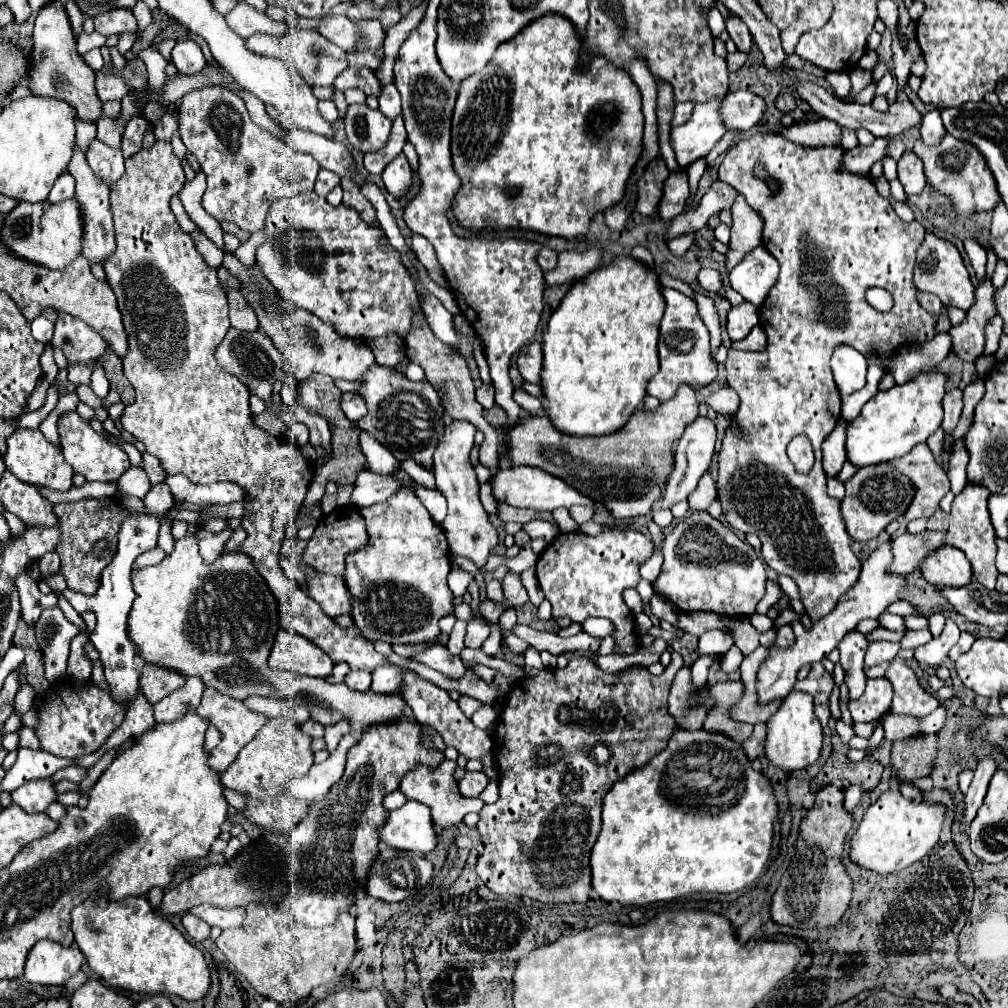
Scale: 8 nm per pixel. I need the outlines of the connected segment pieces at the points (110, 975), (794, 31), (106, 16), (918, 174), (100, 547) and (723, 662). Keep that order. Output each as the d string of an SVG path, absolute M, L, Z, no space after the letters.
M98 889L86 903L72 909L72 931L90 969L108 987L148 995L178 995L186 1001L198 1001L210 989L204 955L170 921L156 915L144 897L110 901L106 889Z
M796 21L796 23L792 23L788 29L784 29L784 31L780 33L784 51L786 51L786 53L794 53L796 41L798 41L798 39L800 39L800 35L802 35L802 33L806 33L806 31L808 31L808 27L804 27L804 23L800 23L800 21Z
M112 9L94 19L94 31L104 37L118 35L118 33L136 33L138 23L130 9Z
M906 151L898 161L898 179L906 191L906 195L920 195L926 187L926 177L922 171L922 161L912 153Z
M114 497L62 503L54 505L52 511L58 517L60 531L60 541L54 551L62 559L62 573L66 577L68 589L86 595L96 593L100 585L100 573L116 553L116 533L120 529L120 521L124 521L124 517L128 517L130 513L116 505Z
M732 647L728 653L724 653L724 655L720 657L720 667L722 667L724 673L734 673L734 671L740 667L742 659L744 659L744 657L742 657L740 649Z

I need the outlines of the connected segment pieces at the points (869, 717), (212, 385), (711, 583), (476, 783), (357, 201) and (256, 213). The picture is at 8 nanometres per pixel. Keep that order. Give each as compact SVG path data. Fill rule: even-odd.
M884 677L868 679L864 695L860 697L860 701L850 701L848 709L854 721L874 723L888 711L890 701L892 701L892 685L888 685Z
M154 141L154 145L152 145L148 151L146 151L146 149L140 149L136 155L128 157L128 159L126 159L126 171L124 171L124 175L122 175L118 181L114 181L114 183L110 185L110 207L112 207L114 229L116 229L116 251L104 261L104 271L106 271L106 283L108 283L108 285L112 287L112 291L116 293L118 309L120 309L120 313L122 313L124 329L126 329L126 333L128 333L128 343L130 343L128 357L122 359L122 361L124 361L124 375L126 375L126 379L130 381L130 385L132 385L134 391L136 391L136 401L134 401L132 405L128 405L126 411L124 411L122 427L124 427L128 433L132 433L136 439L144 441L146 451L152 453L152 455L156 455L156 457L162 461L162 467L166 469L168 475L182 473L182 475L186 475L186 477L188 477L192 483L196 483L196 485L208 485L208 483L216 483L216 481L232 481L232 483L240 485L240 487L244 489L244 493L246 493L246 499L252 501L252 505L250 505L250 521L244 521L244 523L242 523L242 529L248 533L248 537L242 541L240 551L252 559L252 565L254 565L256 571L264 577L264 581L268 583L272 595L276 597L282 627L286 627L286 629L290 629L290 631L294 631L294 633L306 637L306 639L312 641L314 645L318 645L324 653L328 653L328 657L330 657L334 663L348 663L350 669L364 669L364 671L372 673L376 667L388 665L388 663L390 663L388 657L380 655L380 653L372 647L372 643L366 641L366 639L358 633L356 627L342 629L340 625L336 625L334 619L328 617L328 615L320 609L320 605L318 605L312 597L308 597L306 591L298 589L298 587L284 575L282 567L278 565L278 559L280 559L280 543L282 543L282 539L284 539L284 527L286 527L286 523L290 523L290 521L296 519L296 513L298 513L298 509L300 509L300 505L302 505L302 499L304 499L304 495L306 495L306 489L308 489L308 485L310 485L312 479L314 479L314 467L308 465L308 463L304 461L304 457L298 455L298 451L296 451L294 445L286 445L286 441L280 441L278 437L272 437L272 435L264 433L260 427L252 425L252 415L250 415L250 409L248 409L248 397L250 397L248 387L244 387L244 385L238 381L236 375L226 373L226 371L216 363L214 351L216 351L216 347L222 343L224 335L226 335L228 329L230 329L230 321L228 321L228 301L226 301L224 291L220 289L216 271L210 269L210 267L206 267L202 255L196 251L196 245L194 245L192 237L180 229L180 225L176 223L176 217L174 217L174 213L172 213L172 209L170 209L170 197L176 195L176 193L182 189L184 181L186 181L186 179L184 179L184 169L182 169L182 165L180 165L180 159L172 153L170 143L166 143L166 141ZM142 301L144 301L144 307L140 309L138 305L140 305Z
M696 511L674 525L664 539L664 565L654 591L672 601L680 611L706 611L726 617L750 617L764 597L766 571L754 549L732 529L706 511Z
M478 771L478 773L466 773L460 781L458 781L458 789L464 797L478 797L488 785L488 777Z
M344 177L340 185L342 185L342 189L344 189L342 205L356 209L356 211L360 213L360 217L362 217L364 223L368 223L368 225L380 225L380 223L378 223L378 217L376 217L374 205L360 193L360 189L358 189L356 185L352 185L352 179Z
M218 85L188 91L182 97L178 117L180 139L196 155L200 169L208 177L202 207L216 221L232 221L240 229L254 233L264 227L264 217L272 201L314 189L320 171L314 157L286 147L280 139L254 125L244 101L232 91Z

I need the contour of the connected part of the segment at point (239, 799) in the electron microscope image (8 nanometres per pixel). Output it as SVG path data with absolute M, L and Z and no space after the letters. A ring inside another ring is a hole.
M224 789L224 791L222 791L222 795L224 795L226 803L228 803L228 805L232 805L234 809L238 809L238 811L242 811L242 809L244 809L244 805L246 805L246 797L242 797L240 793L232 793L230 789Z

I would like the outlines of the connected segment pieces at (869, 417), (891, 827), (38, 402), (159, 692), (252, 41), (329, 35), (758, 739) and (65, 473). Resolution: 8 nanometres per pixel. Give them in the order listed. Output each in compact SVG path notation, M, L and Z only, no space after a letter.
M920 373L914 381L894 385L890 391L878 391L858 419L846 423L846 459L856 467L868 467L904 457L916 443L924 443L942 423L942 397L946 375Z
M898 789L884 791L876 803L866 811L860 827L850 839L850 859L858 867L868 871L890 875L906 869L908 865L920 861L938 843L938 835L944 821L944 805L914 803L902 797Z
M42 377L38 379L38 383L36 383L36 387L34 387L34 393L32 393L32 397L28 399L28 411L36 411L36 409L40 409L40 407L44 405L49 387L48 382L42 379Z
M144 665L140 675L140 689L150 705L156 705L184 683L186 679L180 673L168 673L168 669L156 669L156 665Z
M256 33L252 37L246 39L246 49L256 53L256 55L262 55L262 57L276 57L276 59L282 59L282 51L280 51L280 45L278 45L278 39L272 37L272 35L264 35L264 33Z
M328 17L316 27L316 31L342 49L360 49L362 51L362 49L382 47L382 43L384 43L384 31L380 29L378 21L360 21L360 25L356 25L354 21L348 21L348 17Z
M756 723L754 725L754 731L750 735L748 741L742 743L742 749L746 753L746 757L750 761L758 759L762 753L764 753L764 737L766 737L766 729L764 729L764 723Z
M16 429L6 439L6 453L2 455L2 461L8 471L12 471L20 481L30 485L42 485L56 491L68 491L72 487L72 469L66 465L60 447L48 445L44 441L44 435L38 429Z

